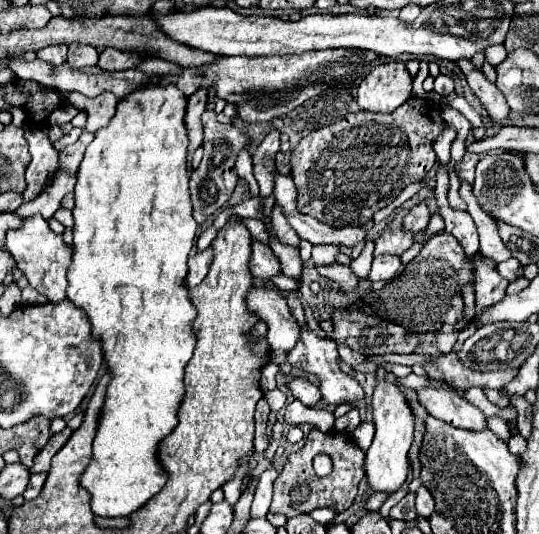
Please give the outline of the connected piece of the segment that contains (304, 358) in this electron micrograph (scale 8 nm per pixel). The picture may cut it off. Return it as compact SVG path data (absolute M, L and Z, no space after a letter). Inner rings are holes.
M291 290L287 292L287 304L291 308L291 314L293 318L299 322L299 328L303 330L303 334L299 336L299 342L295 344L295 348L289 352L289 362L293 368L301 368L305 372L311 372L315 374L319 380L321 380L321 396L327 404L343 404L343 402L349 402L349 404L359 404L363 400L363 388L357 384L357 380L345 372L339 370L339 354L337 354L337 344L335 340L327 340L327 338L319 338L315 336L309 326L307 326L307 318L305 318L305 310L303 310L303 304L301 300L297 298L297 290Z

